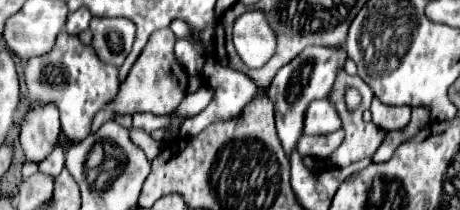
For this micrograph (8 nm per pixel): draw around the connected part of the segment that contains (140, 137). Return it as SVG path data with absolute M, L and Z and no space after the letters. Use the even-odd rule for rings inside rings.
M132 128L132 130L130 130L130 136L132 136L132 142L134 142L138 148L144 150L144 154L148 156L148 160L152 160L152 158L156 158L156 154L160 154L162 142L156 142L156 140L154 140L150 134L146 134L144 130Z

